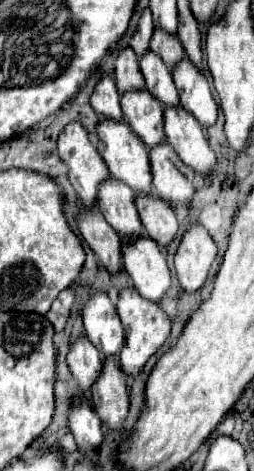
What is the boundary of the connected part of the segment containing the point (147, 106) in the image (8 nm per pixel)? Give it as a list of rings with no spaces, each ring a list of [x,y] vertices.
[[[128,90],[120,102],[126,122],[148,148],[164,140],[164,108],[148,90]]]

